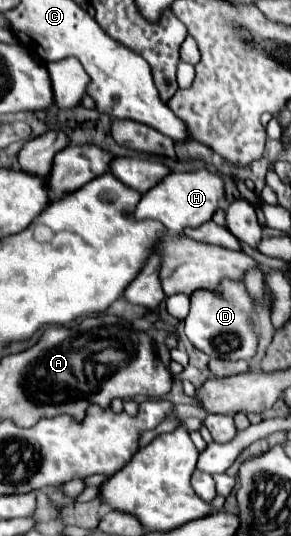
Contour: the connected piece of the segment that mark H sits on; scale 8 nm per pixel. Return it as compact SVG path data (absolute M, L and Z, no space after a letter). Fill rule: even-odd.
M201 168L195 172L181 172L181 174L167 174L157 186L147 190L139 204L133 210L137 220L157 220L161 222L171 236L181 234L185 228L201 226L203 222L211 220L213 212L219 206L219 198L223 198L223 180L217 174Z

